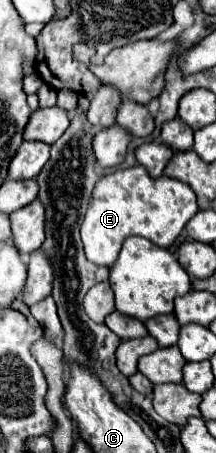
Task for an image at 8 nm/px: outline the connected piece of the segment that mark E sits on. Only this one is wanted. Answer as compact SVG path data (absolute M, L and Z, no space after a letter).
M141 165L117 169L103 175L93 189L87 215L81 225L85 255L95 265L111 267L121 251L123 241L131 235L143 235L155 245L169 247L197 211L197 199L187 183L169 179L165 175L151 179Z

